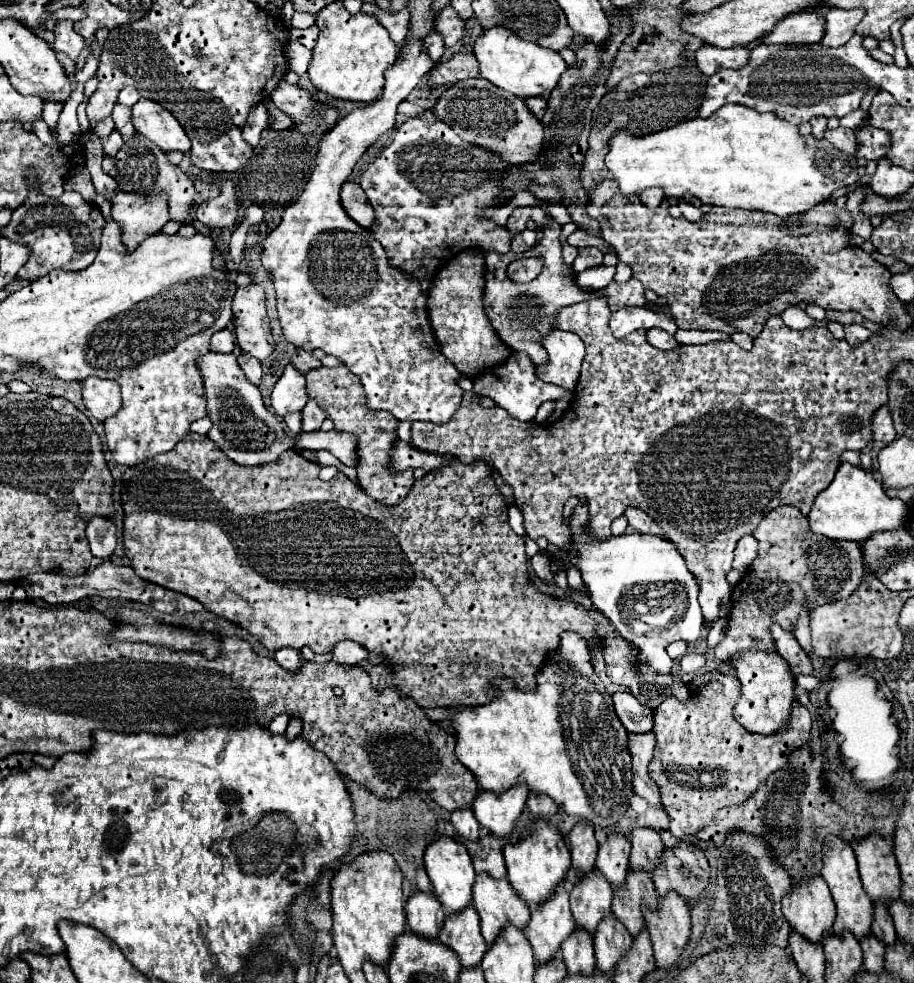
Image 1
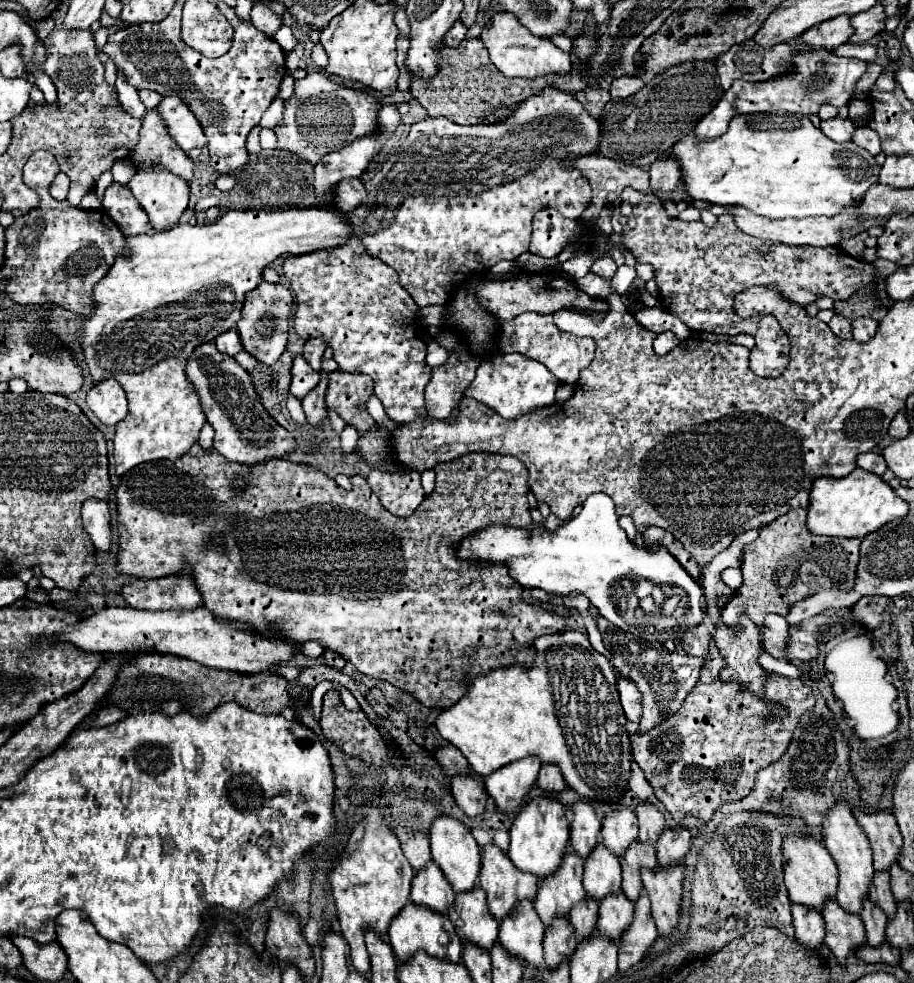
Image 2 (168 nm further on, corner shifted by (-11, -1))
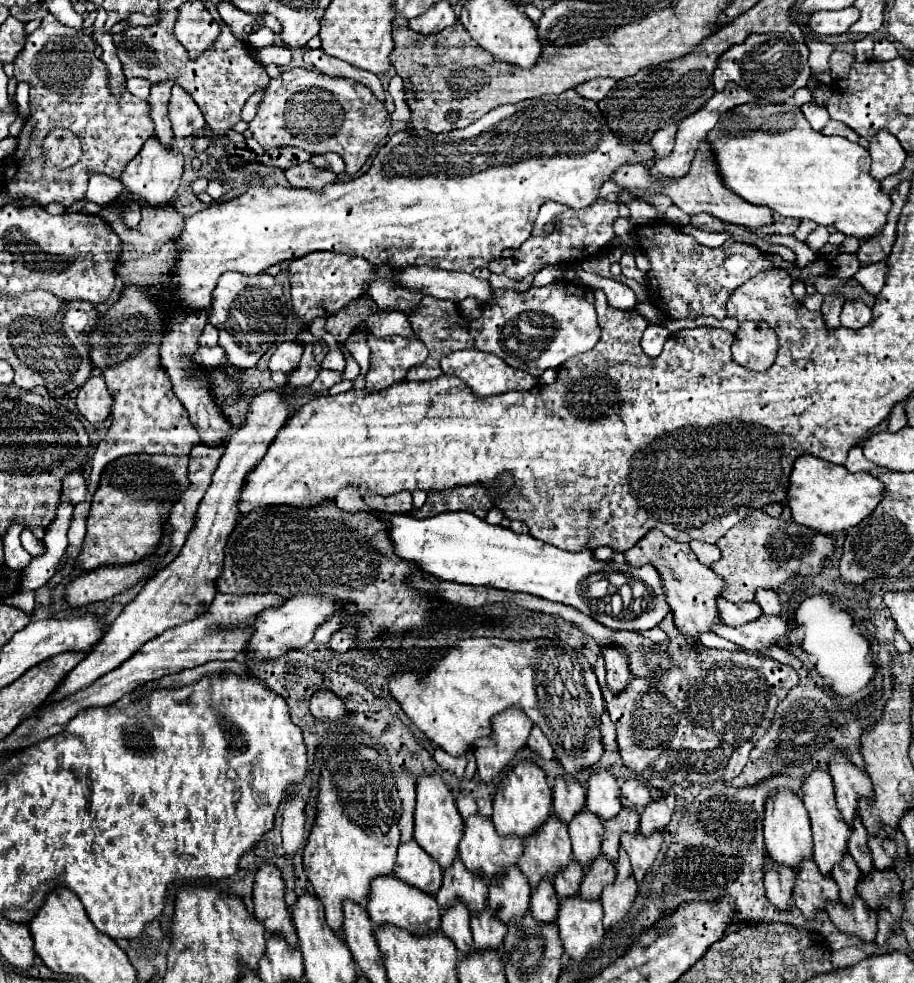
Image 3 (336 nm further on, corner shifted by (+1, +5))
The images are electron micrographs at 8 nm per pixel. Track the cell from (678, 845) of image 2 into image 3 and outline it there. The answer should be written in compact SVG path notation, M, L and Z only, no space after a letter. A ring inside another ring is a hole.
M668 793L656 801L652 801L640 815L640 833L652 835L656 831L662 831L674 813L674 795Z

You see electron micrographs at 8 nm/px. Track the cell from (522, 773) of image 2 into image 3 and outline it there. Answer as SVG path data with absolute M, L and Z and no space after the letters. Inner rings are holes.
M510 709L494 717L492 729L492 737L478 739L474 749L478 775L488 785L502 775L502 771L516 759L516 753L526 745L532 721L522 711Z

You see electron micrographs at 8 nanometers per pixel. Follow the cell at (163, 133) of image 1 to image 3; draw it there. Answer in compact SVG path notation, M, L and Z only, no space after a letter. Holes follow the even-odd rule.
M178 85L172 87L172 99L168 103L168 117L172 121L174 137L192 137L204 127L204 117L192 97Z

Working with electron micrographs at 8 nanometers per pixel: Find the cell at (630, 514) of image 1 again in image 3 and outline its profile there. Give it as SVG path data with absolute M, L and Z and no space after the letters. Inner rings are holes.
M656 529L648 531L648 535L644 539L640 539L640 543L636 543L632 549L628 549L624 553L624 557L632 567L652 563L658 569L658 573L662 577L662 585L666 589L666 601L674 613L674 623L682 631L682 635L690 641L692 651L696 651L696 655L700 655L700 651L696 649L700 645L700 635L712 633L712 623L718 623L718 621L722 623L716 601L722 595L724 579L720 579L712 569L704 567L696 559L696 555L692 553L688 543L672 541L662 531L656 531Z

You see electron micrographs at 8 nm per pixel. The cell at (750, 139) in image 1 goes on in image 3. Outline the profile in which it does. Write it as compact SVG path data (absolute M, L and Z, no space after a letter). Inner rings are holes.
M748 103L738 105L724 115L720 115L716 127L708 133L708 145L712 147L712 155L716 159L716 167L724 185L754 205L770 207L772 211L794 217L794 219L810 219L818 225L834 225L844 235L854 235L858 239L868 239L886 223L886 215L890 211L890 197L882 193L880 181L870 175L870 155L858 143L852 143L844 137L828 137L814 131L804 113L798 107L790 107L788 103Z

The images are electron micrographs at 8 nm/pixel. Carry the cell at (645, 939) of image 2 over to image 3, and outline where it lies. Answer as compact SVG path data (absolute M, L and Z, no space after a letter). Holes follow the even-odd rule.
M620 849L620 857L616 863L616 881L612 885L608 885L602 893L602 905L604 905L604 929L610 931L612 927L616 927L620 921L624 921L632 907L634 901L638 897L638 887L632 875L632 867L630 867L630 859L624 853L624 849Z

